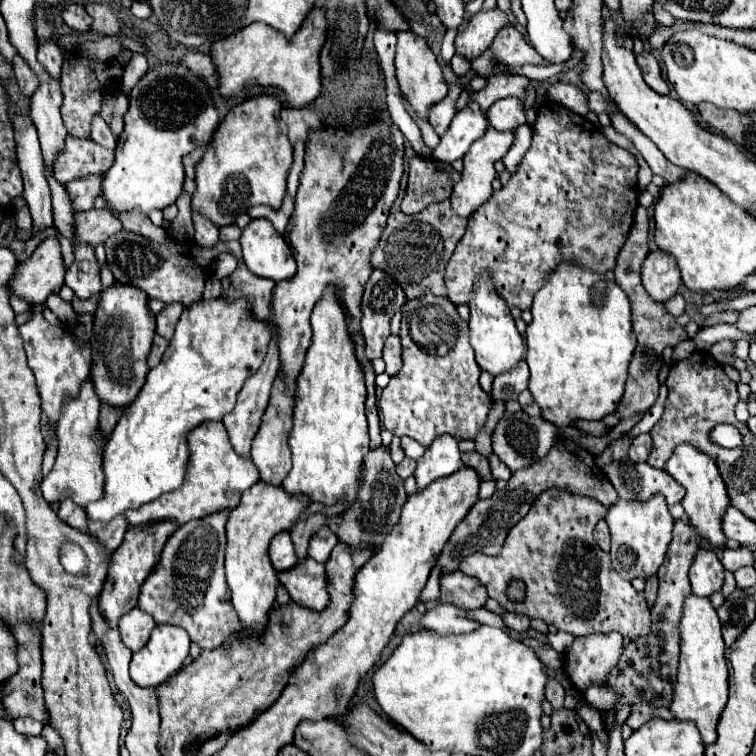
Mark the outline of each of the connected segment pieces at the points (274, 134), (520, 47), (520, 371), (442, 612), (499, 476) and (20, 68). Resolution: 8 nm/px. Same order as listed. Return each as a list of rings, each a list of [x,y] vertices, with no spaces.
[[[259,94],[233,106],[215,130],[209,150],[195,168],[195,194],[191,210],[211,220],[215,226],[235,224],[239,214],[265,204],[281,208],[285,198],[287,172],[293,162],[293,148],[287,140],[287,126],[279,120],[281,102],[275,96]]]
[[[515,26],[501,28],[493,44],[489,46],[489,52],[495,54],[495,62],[499,66],[507,66],[513,70],[525,64],[551,64],[539,52],[535,52],[535,48],[525,40],[525,36]]]
[[[521,360],[513,370],[495,376],[491,396],[495,400],[499,398],[501,402],[517,400],[517,396],[527,388],[527,382],[529,382],[529,368],[527,368],[527,362]]]
[[[437,604],[431,610],[425,610],[419,618],[421,630],[437,632],[439,636],[449,636],[449,634],[463,634],[475,630],[477,622],[469,620],[463,610],[455,608],[453,604]]]
[[[491,454],[489,464],[491,464],[491,474],[493,474],[495,480],[505,480],[507,482],[511,478],[511,470],[495,454]]]
[[[19,56],[19,60],[15,60],[15,78],[17,78],[17,86],[19,86],[21,94],[27,98],[39,86],[39,80],[35,80],[35,74],[27,68],[27,64],[23,64],[21,56]]]

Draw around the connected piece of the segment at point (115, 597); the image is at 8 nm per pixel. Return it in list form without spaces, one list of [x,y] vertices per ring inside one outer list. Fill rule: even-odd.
[[[163,522],[163,524],[145,524],[145,526],[129,526],[123,544],[115,550],[115,560],[111,562],[111,572],[107,574],[107,580],[103,584],[103,590],[99,594],[99,612],[109,622],[111,628],[117,628],[117,622],[123,614],[131,612],[137,606],[139,588],[147,574],[155,568],[155,564],[161,558],[161,550],[167,542],[167,538],[179,528],[175,522]]]

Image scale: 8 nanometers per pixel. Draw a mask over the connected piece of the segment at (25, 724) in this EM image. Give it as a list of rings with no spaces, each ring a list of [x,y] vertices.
[[[27,718],[27,720],[15,720],[13,726],[15,726],[17,732],[21,732],[25,736],[39,736],[41,728],[43,728],[43,724],[39,724],[37,720],[31,720],[31,718]]]

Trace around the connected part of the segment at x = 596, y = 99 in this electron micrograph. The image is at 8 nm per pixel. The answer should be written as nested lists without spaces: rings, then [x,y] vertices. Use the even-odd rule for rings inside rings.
[[[589,92],[587,100],[589,100],[589,110],[593,110],[595,114],[599,114],[599,112],[611,112],[615,108],[613,104],[605,104],[605,98],[599,92]]]

